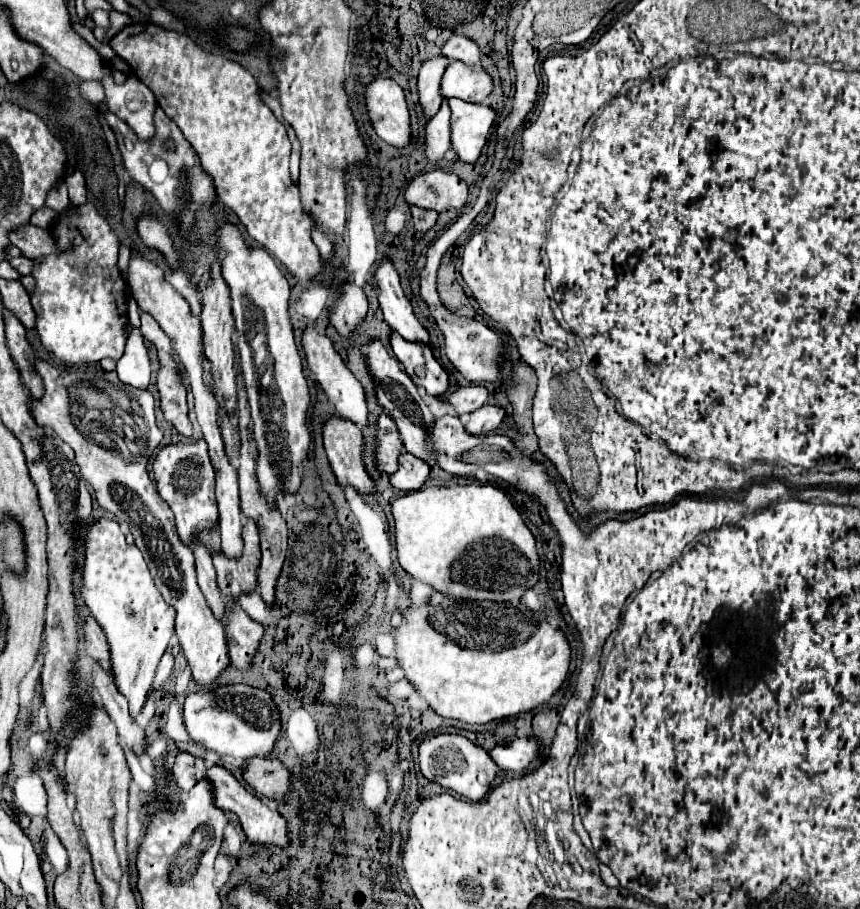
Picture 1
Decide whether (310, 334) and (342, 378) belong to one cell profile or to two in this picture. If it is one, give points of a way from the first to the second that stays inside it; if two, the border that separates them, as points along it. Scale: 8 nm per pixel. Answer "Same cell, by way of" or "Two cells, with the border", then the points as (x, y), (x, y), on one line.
Same cell, by way of (322, 362)

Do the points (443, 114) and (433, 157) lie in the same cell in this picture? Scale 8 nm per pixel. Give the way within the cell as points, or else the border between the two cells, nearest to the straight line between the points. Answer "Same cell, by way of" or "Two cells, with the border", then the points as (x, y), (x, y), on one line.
Same cell, by way of (443, 136)

